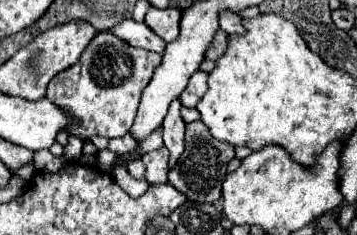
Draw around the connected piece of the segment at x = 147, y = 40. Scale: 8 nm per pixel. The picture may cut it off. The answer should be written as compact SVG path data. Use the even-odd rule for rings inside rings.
M125 19L107 31L123 39L131 47L141 47L141 49L157 51L157 53L163 53L165 49L165 43L161 41L161 37L157 37L155 33L149 33L149 27L145 23L137 23L133 19Z

